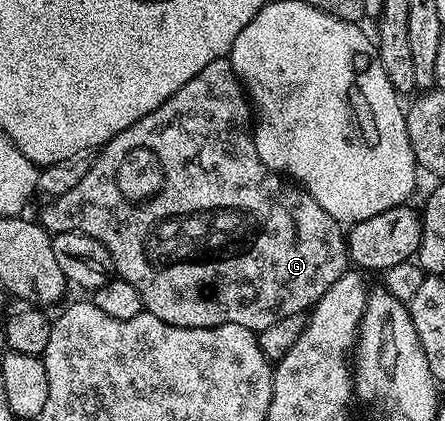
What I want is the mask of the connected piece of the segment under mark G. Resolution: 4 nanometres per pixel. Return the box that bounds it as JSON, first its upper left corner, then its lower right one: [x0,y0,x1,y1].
[38,57,349,331]

